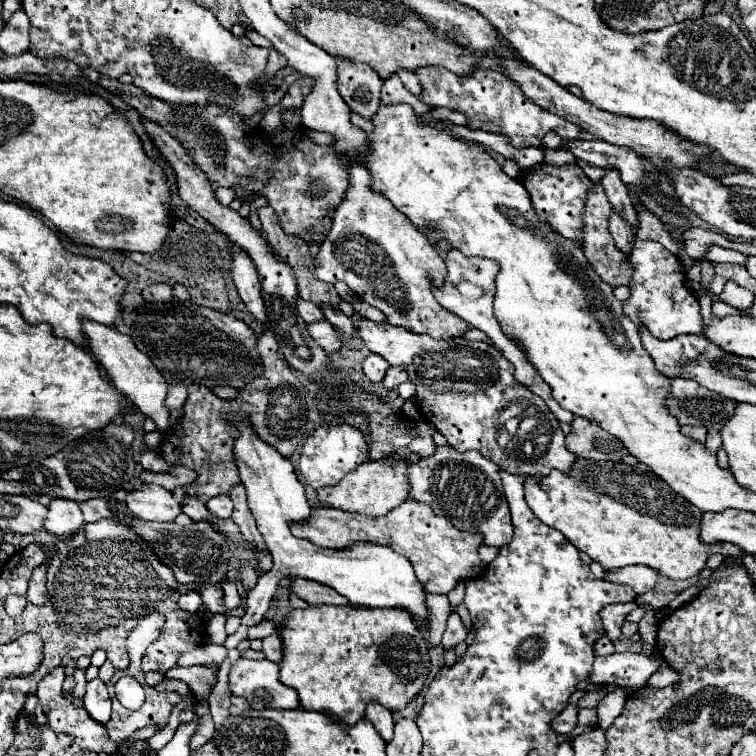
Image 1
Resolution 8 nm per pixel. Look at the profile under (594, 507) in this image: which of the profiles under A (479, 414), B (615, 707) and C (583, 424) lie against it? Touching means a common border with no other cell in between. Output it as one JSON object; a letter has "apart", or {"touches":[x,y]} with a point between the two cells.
{"A":{"touches":[552,470]},"B":"apart","C":{"touches":[598,460]}}

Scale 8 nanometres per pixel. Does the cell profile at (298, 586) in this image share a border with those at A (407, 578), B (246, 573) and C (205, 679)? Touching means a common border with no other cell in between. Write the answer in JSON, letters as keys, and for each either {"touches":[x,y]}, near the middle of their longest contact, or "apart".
{"A":{"touches":[324,585]},"B":"apart","C":"apart"}

